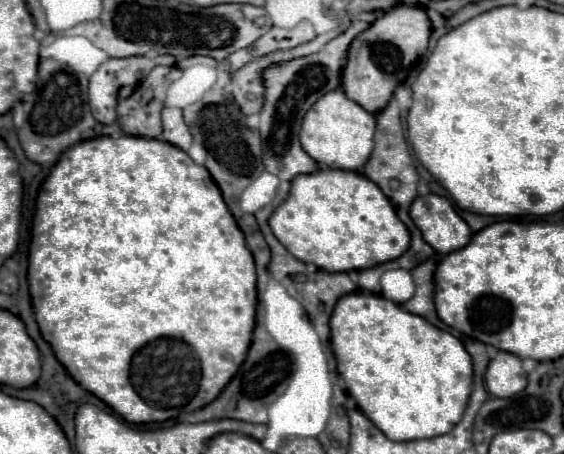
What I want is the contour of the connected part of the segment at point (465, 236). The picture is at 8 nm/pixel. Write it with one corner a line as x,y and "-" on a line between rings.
434,193
416,197
410,207
410,217
422,231
424,241
440,255
464,247
472,237
470,227
454,211
452,203

